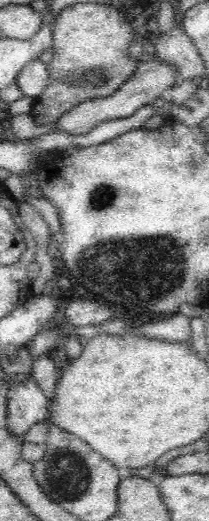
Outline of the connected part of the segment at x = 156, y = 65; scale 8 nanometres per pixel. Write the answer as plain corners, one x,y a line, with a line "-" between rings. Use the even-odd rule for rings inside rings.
146,57
139,61
132,75
126,77
126,81
116,89
117,91
108,98
95,98
87,100
72,107
70,111
62,113
58,121
54,123
53,132
66,132
70,135
79,136
88,133
96,125
111,119
130,117
140,107
152,104
157,98
168,95
174,86
174,70
156,59

